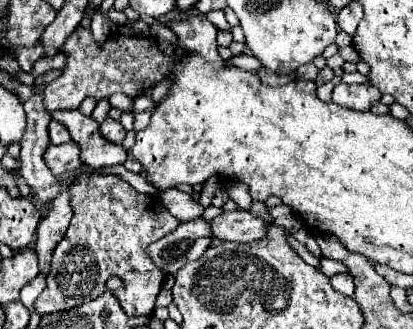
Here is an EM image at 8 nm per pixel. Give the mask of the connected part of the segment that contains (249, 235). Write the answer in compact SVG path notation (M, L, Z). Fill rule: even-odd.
M231 210L211 220L213 238L231 242L255 242L267 236L267 224L263 218L245 210Z

